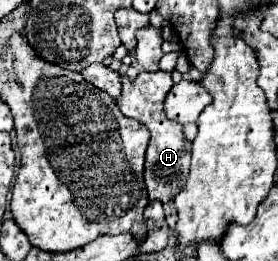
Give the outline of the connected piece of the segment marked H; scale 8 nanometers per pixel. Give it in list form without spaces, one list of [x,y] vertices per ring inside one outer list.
[[[143,71],[133,81],[126,75],[122,75],[122,93],[116,99],[116,105],[124,115],[140,121],[150,131],[146,163],[144,163],[144,181],[148,187],[148,197],[162,201],[166,221],[174,231],[178,221],[178,215],[174,209],[174,193],[178,191],[178,187],[172,181],[186,179],[190,175],[190,141],[184,139],[182,125],[168,121],[168,117],[164,115],[164,99],[166,99],[166,93],[172,89],[172,85],[174,81],[170,73],[164,73],[164,71]]]

